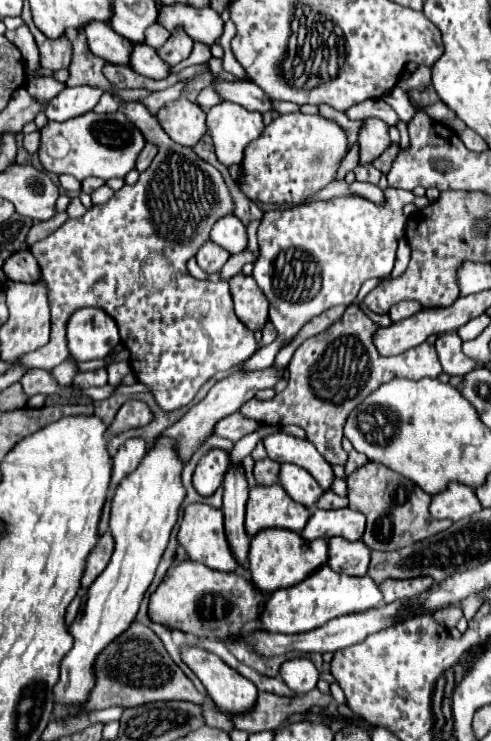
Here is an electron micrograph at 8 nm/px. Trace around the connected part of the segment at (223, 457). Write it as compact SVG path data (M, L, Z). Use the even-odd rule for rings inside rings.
M210 450L194 470L194 488L200 496L212 496L222 484L230 458L224 450Z

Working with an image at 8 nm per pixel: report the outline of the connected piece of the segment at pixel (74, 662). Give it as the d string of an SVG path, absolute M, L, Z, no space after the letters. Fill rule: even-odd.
M160 436L154 438L152 446L146 448L140 466L118 484L110 508L110 530L116 542L114 554L106 570L88 588L84 604L80 606L76 620L70 624L74 646L64 656L60 664L60 680L54 686L56 718L74 716L78 712L78 706L88 698L88 692L94 686L92 664L96 656L132 624L144 592L148 590L156 566L168 546L168 538L178 520L182 500L186 498L186 490L182 486L182 468L184 462L176 452L174 440Z

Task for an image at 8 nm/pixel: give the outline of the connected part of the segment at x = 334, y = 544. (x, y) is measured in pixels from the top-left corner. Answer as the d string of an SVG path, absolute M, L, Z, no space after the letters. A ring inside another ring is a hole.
M342 538L328 540L328 566L340 574L366 576L370 564L370 548L362 542Z

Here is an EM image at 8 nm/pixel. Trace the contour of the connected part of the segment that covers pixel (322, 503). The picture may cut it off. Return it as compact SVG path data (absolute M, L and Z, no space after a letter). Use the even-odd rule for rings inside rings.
M324 492L324 496L320 496L320 500L316 502L316 508L324 508L324 510L330 510L330 508L344 508L348 506L348 500L334 494L334 492Z

